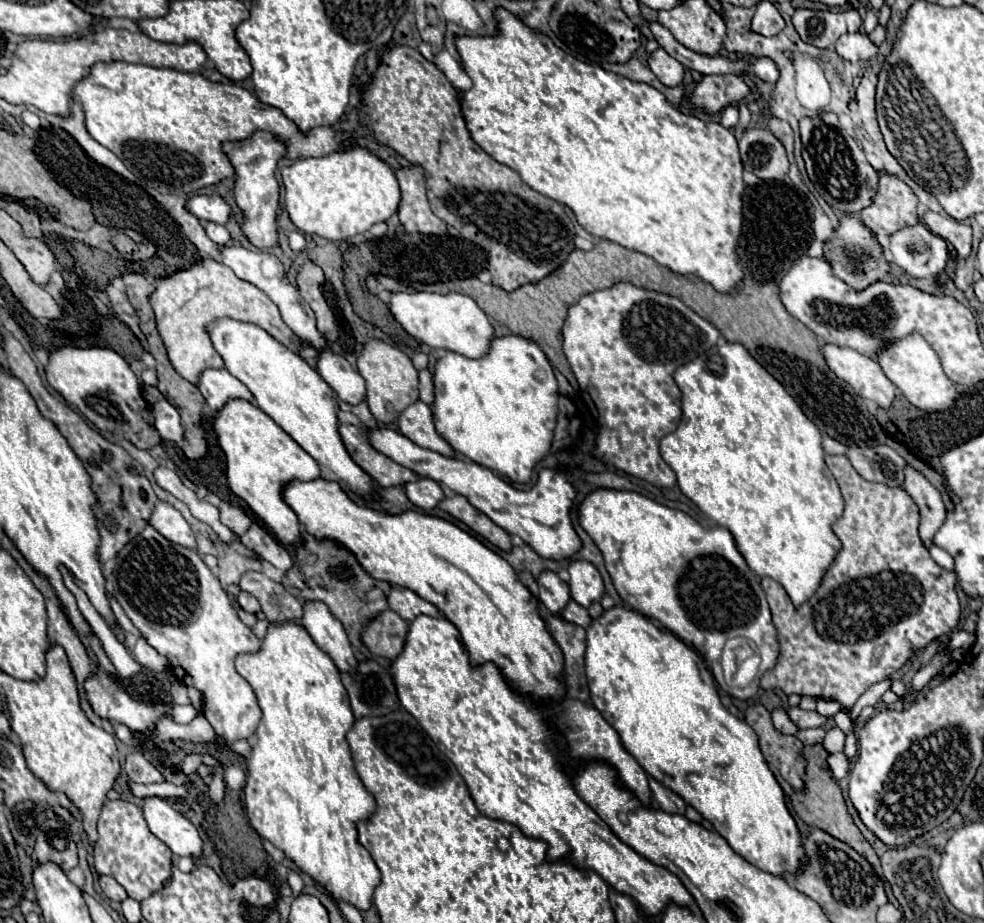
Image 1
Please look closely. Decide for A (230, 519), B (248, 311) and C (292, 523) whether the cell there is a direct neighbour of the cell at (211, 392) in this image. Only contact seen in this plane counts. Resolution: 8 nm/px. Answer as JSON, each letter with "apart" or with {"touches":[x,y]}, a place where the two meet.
{"A":"apart","B":{"touches":[204,371]},"C":{"touches":[233,399]}}

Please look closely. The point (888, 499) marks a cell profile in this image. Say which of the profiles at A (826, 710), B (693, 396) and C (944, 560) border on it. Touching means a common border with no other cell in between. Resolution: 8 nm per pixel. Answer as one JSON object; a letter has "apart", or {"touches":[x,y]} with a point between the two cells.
{"A":{"touches":[832,699]},"B":{"touches":[832,531]},"C":{"touches":[938,563]}}

